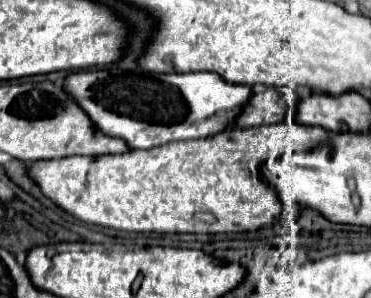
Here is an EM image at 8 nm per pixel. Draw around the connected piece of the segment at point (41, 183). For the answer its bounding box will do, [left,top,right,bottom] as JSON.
[28,120,326,232]

